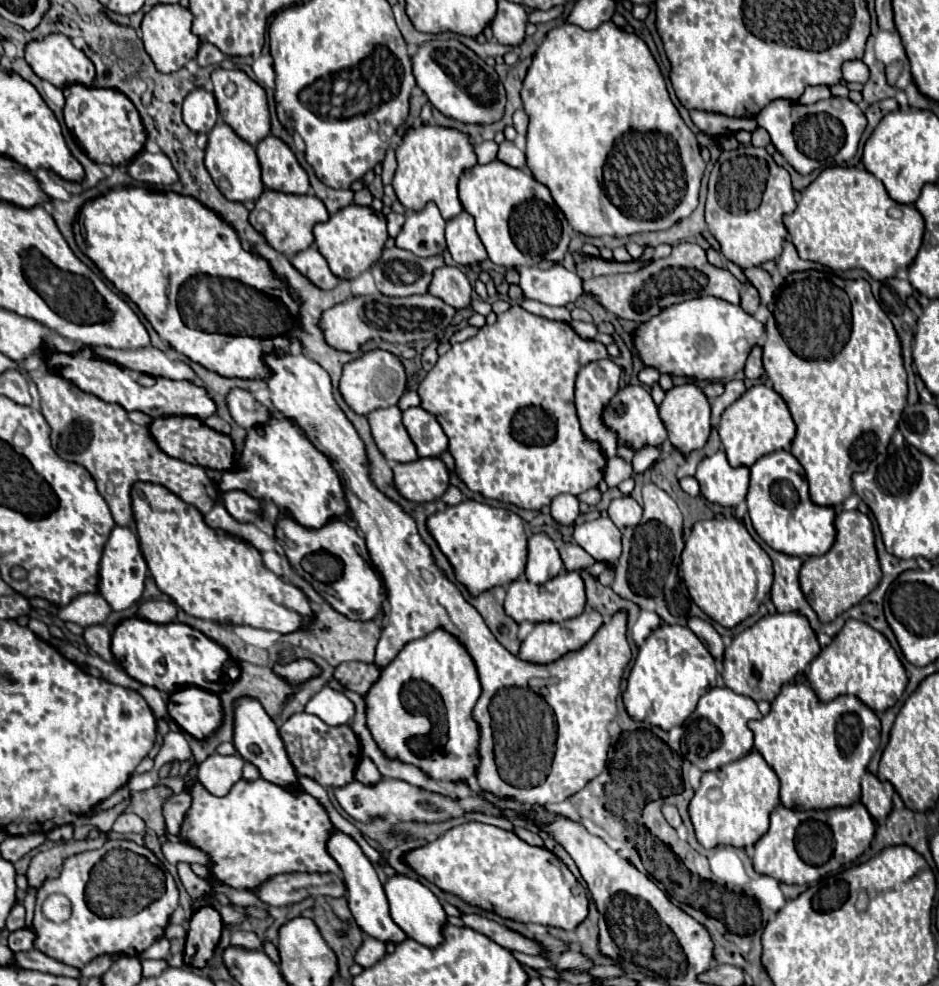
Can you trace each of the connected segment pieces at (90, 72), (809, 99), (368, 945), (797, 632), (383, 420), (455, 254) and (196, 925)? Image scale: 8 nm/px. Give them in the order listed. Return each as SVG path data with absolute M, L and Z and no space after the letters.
M53 33L53 35L45 35L43 39L29 41L25 45L25 61L29 63L29 67L33 69L33 73L39 79L45 79L45 81L53 83L59 89L63 89L67 85L73 85L73 83L91 85L91 81L95 77L95 67L87 59L87 55L83 51L75 49L73 43L71 43L71 39L65 37L65 35L61 35L61 33Z
M807 87L805 91L803 91L803 95L797 99L797 101L793 101L795 105L813 105L813 103L817 103L817 101L821 101L821 99L829 99L831 97L831 91L827 89L827 87Z
M365 937L361 949L355 955L355 961L361 967L373 967L373 963L379 963L385 955L387 955L387 951L385 951L385 943L383 941L377 941L373 937Z
M775 613L765 615L755 625L747 627L733 643L725 649L723 659L723 679L725 685L753 701L773 701L781 685L789 683L795 675L803 673L807 665L819 655L821 647L807 619L799 613Z
M399 407L377 409L367 415L367 421L371 425L371 435L377 443L377 449L381 455L385 455L385 459L397 463L411 463L417 459L415 445L401 423Z
M461 211L455 219L447 221L445 239L453 261L459 265L477 267L487 259L487 251L475 231L475 221L467 211Z
M211 905L199 909L189 923L189 935L185 945L185 965L189 967L205 967L215 953L215 947L221 937L221 915Z

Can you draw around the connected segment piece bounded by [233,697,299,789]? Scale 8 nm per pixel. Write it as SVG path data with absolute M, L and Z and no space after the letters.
M241 697L241 699L235 699L233 707L235 707L233 745L239 751L239 755L245 761L251 761L259 769L263 779L283 785L283 787L289 787L289 789L299 787L297 777L295 777L295 769L289 763L289 757L287 757L287 751L285 751L283 741L279 737L279 731L277 731L275 723L271 721L271 717L261 707L261 703L257 703L257 699L253 699L253 697Z

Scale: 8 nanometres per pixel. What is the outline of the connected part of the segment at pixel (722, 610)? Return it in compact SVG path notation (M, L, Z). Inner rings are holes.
M711 519L693 525L681 553L681 573L691 599L701 611L723 627L735 627L757 613L773 583L769 555L753 541L745 525L731 519Z

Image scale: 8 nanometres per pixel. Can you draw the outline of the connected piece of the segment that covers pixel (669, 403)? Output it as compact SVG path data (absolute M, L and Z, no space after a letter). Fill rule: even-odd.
M687 383L687 385L681 385L681 387L673 387L671 391L667 391L663 403L659 405L659 417L661 417L661 421L663 421L665 429L667 429L671 445L677 451L681 451L683 455L701 449L709 439L709 431L711 431L709 401L703 395L703 391L693 383Z

